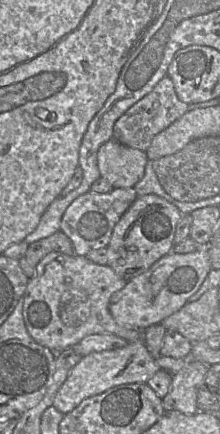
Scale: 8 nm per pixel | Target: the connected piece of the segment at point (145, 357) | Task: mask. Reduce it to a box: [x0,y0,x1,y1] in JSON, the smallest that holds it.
[53,340,159,415]

